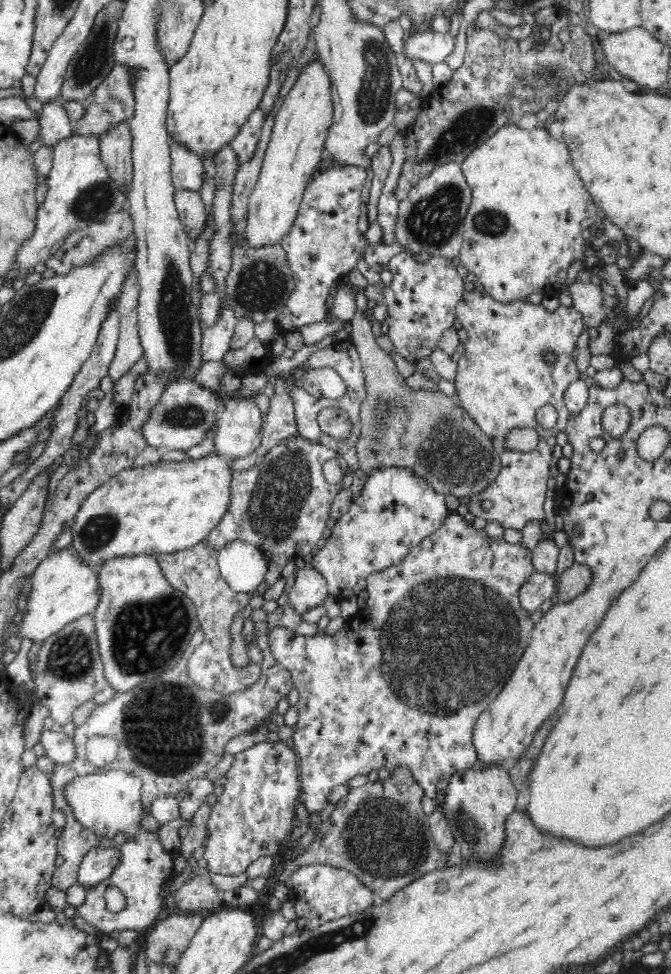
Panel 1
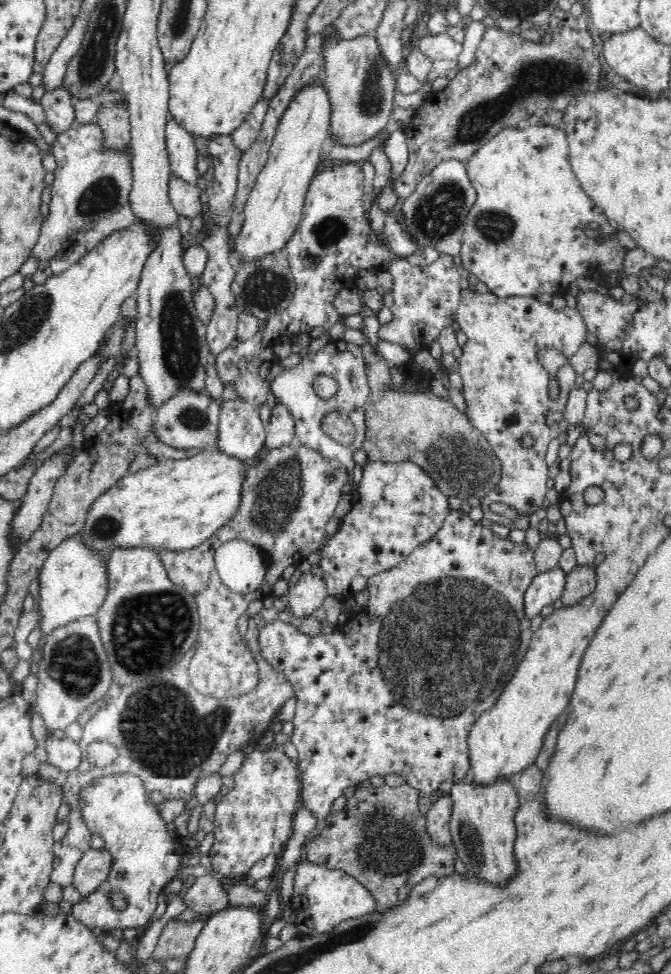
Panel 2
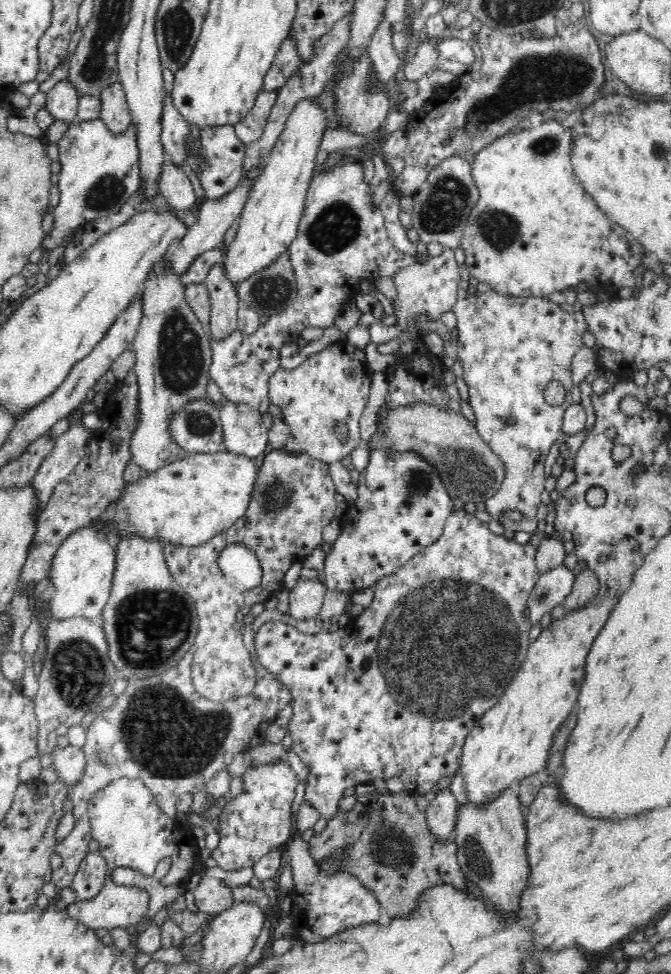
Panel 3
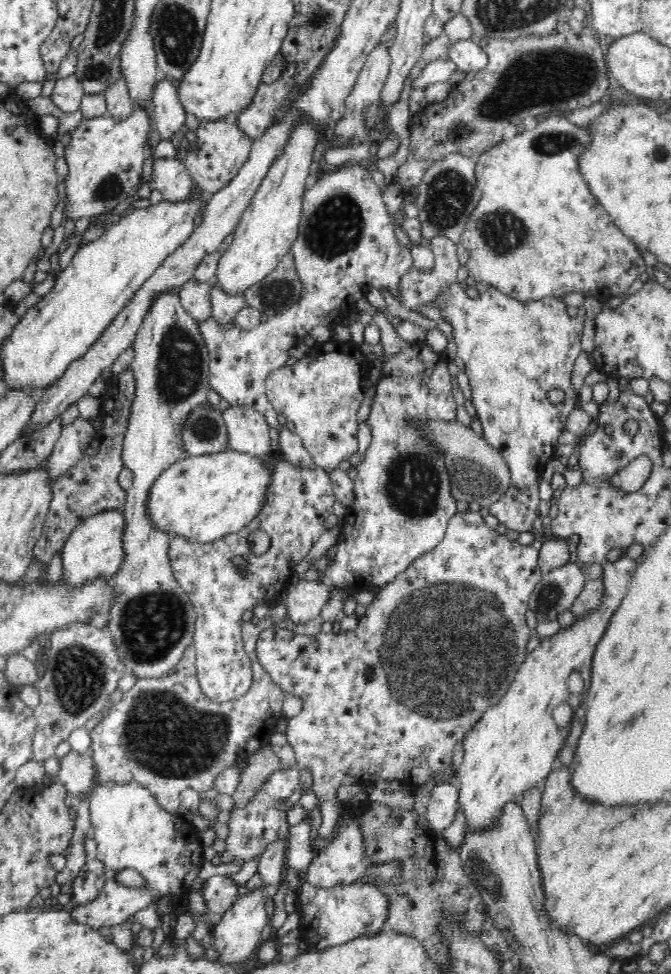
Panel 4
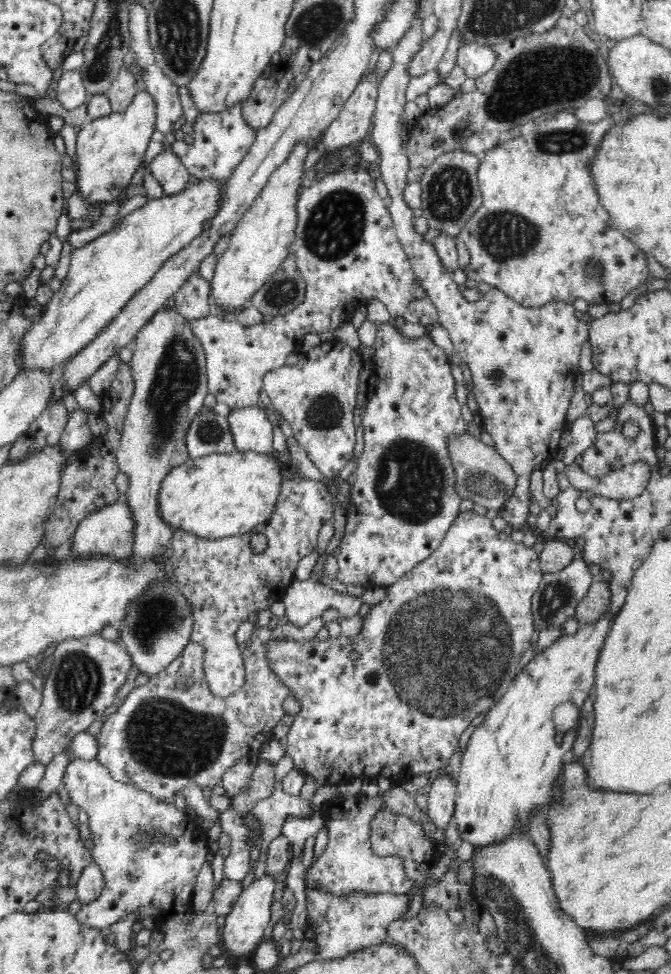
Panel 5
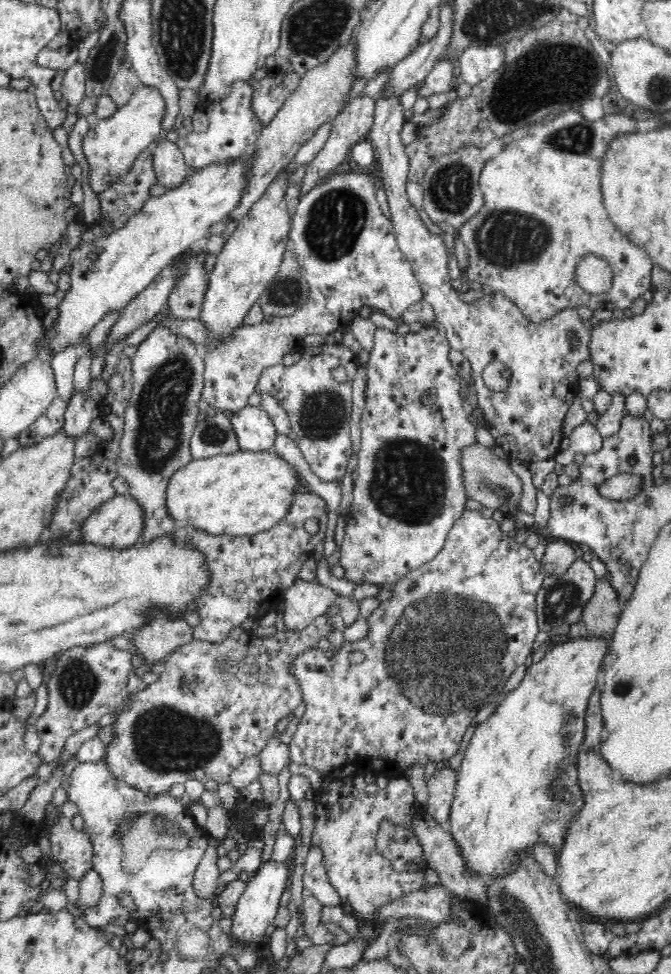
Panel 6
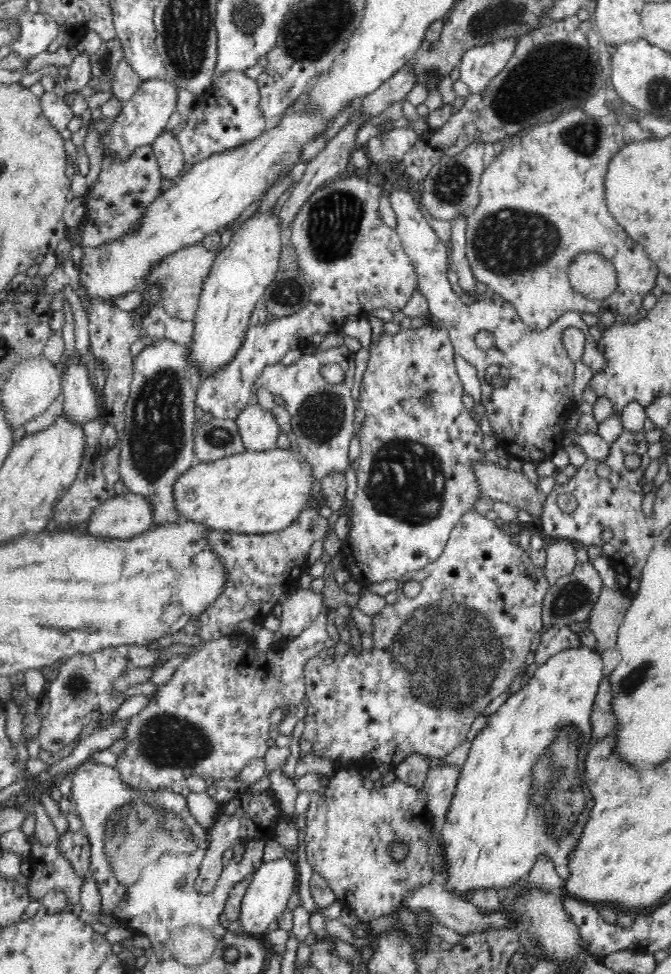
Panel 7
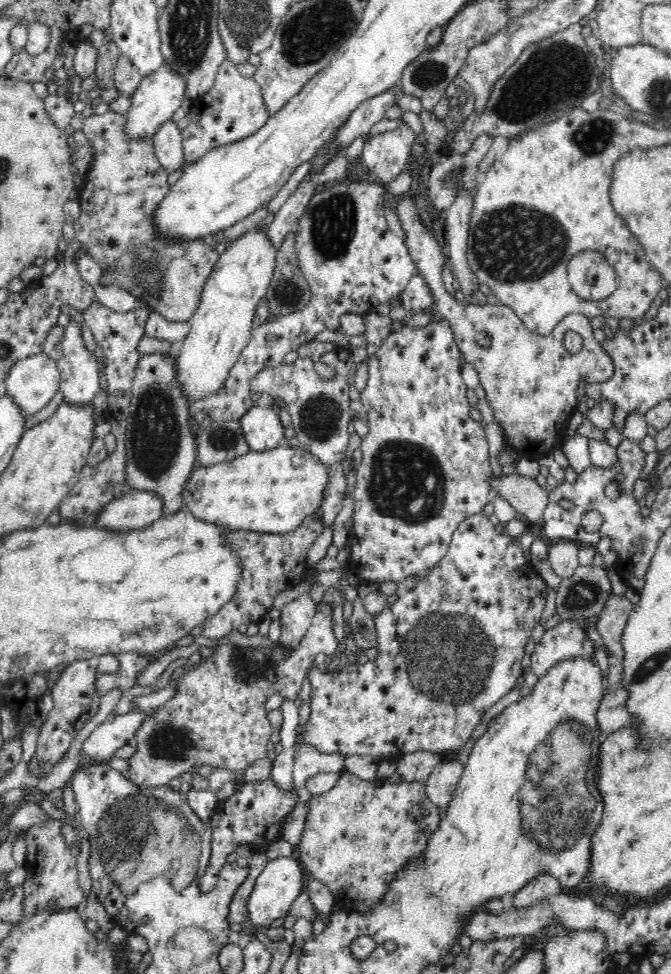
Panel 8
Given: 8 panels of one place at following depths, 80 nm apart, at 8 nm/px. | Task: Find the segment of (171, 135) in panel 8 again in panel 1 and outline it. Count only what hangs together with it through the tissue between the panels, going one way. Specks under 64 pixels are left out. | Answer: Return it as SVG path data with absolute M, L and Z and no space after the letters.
M176 189L178 217L184 225L189 240L196 240L206 226L206 206L199 192Z

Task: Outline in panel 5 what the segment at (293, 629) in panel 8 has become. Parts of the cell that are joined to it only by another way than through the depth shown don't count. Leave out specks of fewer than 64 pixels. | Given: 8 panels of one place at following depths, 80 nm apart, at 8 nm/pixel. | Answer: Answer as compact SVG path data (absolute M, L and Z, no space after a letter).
M294 580L285 591L281 602L286 606L286 623L304 627L321 618L330 608L336 609L342 619L359 614L362 598L350 596L314 580Z

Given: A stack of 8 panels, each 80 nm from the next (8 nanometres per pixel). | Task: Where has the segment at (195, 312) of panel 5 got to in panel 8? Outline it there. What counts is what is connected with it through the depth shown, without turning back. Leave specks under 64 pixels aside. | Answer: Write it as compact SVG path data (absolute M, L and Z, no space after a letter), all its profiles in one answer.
M108 111L103 115L91 115L84 119L82 124L81 131L88 138L88 142L91 148L92 159L92 168L88 170L87 174L84 178L82 178L82 182L80 183L81 189L77 195L77 200L80 204L81 214L80 217L73 224L73 228L75 229L75 236L78 238L78 242L88 250L88 254L92 256L92 258L100 264L102 267L102 276L100 278L101 286L108 285L112 283L112 286L115 288L124 288L124 290L128 290L141 298L146 304L147 307L154 307L154 309L158 309L164 317L168 320L174 322L186 322L189 321L192 316L194 316L196 309L198 308L201 292L203 286L205 285L206 279L210 272L212 272L212 267L214 263L217 261L219 257L219 250L212 250L210 246L204 243L203 239L199 241L190 241L186 242L178 242L178 244L163 244L161 240L157 240L157 236L155 236L155 232L153 232L153 224L152 224L152 216L154 216L154 210L156 210L156 204L164 198L165 194L168 194L170 185L167 183L168 174L162 165L159 163L157 156L155 155L152 138L146 138L146 140L139 140L138 142L128 142L128 138L124 136L124 132L122 132L122 128L124 128L124 124L126 124L126 118L121 114L114 114L114 112Z

